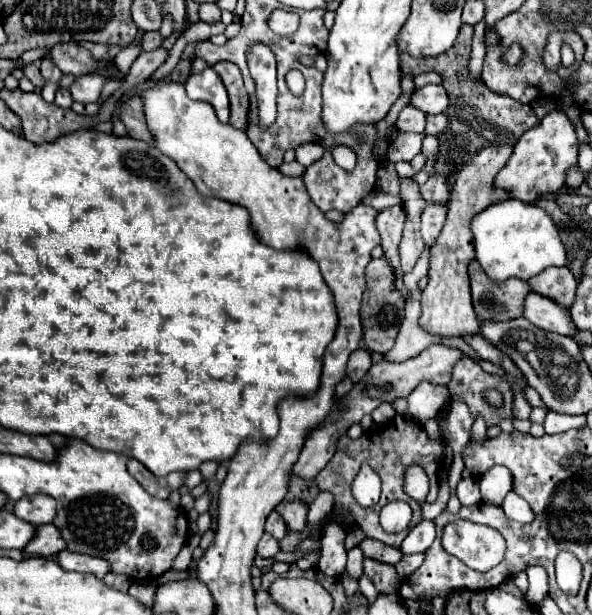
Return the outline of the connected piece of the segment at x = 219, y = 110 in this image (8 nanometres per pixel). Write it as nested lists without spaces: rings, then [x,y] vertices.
[[[205,68],[199,74],[193,74],[187,84],[185,84],[187,96],[191,100],[203,100],[209,102],[215,108],[215,114],[219,122],[227,124],[229,122],[229,110],[227,110],[227,90],[223,82],[219,82],[219,76],[215,74],[213,68]]]

